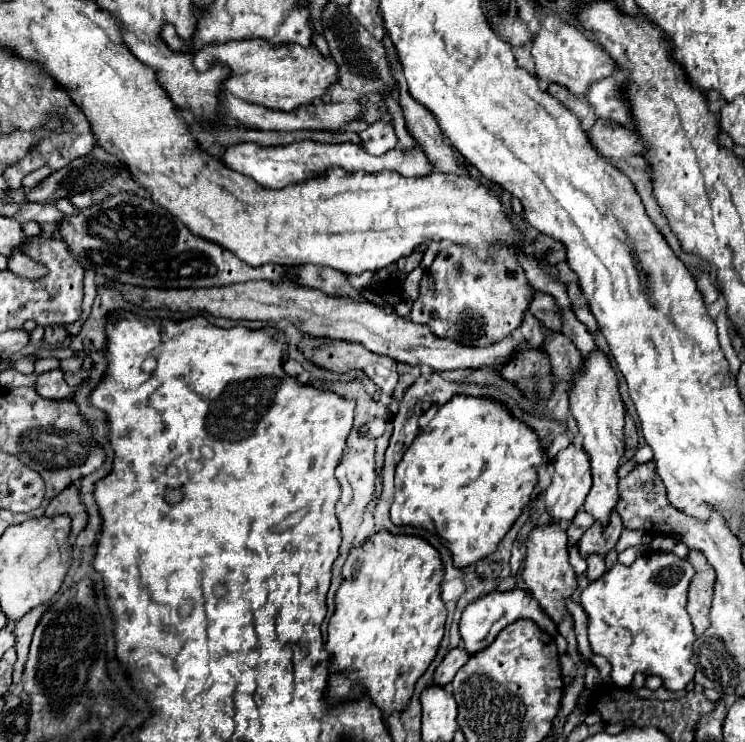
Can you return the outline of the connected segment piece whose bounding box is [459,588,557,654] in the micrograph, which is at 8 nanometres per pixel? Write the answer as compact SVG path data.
M515 588L515 590L509 590L509 592L491 592L487 596L481 596L479 600L471 602L463 614L461 614L461 620L459 620L459 634L463 638L463 644L465 644L465 650L469 654L475 654L475 652L481 652L492 644L497 635L503 628L513 623L513 620L517 618L529 618L533 620L541 630L545 630L547 634L551 636L557 636L557 624L541 610L539 602L527 592L527 590L521 590L521 588Z

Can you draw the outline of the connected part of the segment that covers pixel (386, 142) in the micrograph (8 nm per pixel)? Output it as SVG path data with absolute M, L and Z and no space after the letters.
M385 120L369 124L363 132L359 132L359 138L361 138L363 150L373 156L379 156L397 146L397 136L395 136L393 124L385 122Z

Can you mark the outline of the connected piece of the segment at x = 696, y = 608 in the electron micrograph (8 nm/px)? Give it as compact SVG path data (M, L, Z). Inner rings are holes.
M691 550L687 560L695 566L697 574L689 586L689 604L687 604L687 612L691 616L691 622L695 626L695 636L701 636L707 628L709 628L709 608L711 608L711 600L713 600L713 584L715 584L715 570L713 566L707 562L707 558L697 552Z

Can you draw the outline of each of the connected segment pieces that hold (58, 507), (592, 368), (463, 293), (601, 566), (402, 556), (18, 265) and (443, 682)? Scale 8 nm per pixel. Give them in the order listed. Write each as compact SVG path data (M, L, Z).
M73 484L67 490L63 490L55 500L51 500L47 512L47 516L57 516L57 514L69 514L73 518L73 526L71 526L71 536L77 536L89 522L87 516L87 506L79 500L79 486Z
M595 350L587 358L587 374L583 374L579 382L573 382L569 402L571 402L571 412L579 424L579 432L583 434L583 446L591 458L591 472L593 472L593 488L587 494L583 510L587 510L605 528L611 510L615 510L619 502L617 470L625 454L625 442L623 442L625 404L619 394L617 374L613 372L609 358L601 350Z
M447 244L421 278L411 320L427 324L439 338L453 338L463 346L491 346L521 326L531 300L533 286L511 250L499 248L491 262L479 262L471 250Z
M591 554L587 556L587 580L593 582L597 578L601 578L605 574L605 558L599 554Z
M377 532L373 538L353 548L343 566L343 584L335 598L335 614L329 620L327 650L331 650L331 676L325 698L331 704L353 702L367 694L383 710L383 720L393 712L403 712L415 690L415 682L427 672L443 640L447 608L441 600L443 564L439 552L419 536L393 536Z
M15 254L15 258L9 260L9 270L21 278L29 278L29 280L39 280L45 278L49 274L49 270L39 264L37 260L25 256L25 254Z
M453 648L449 650L449 654L443 658L443 662L439 664L439 668L435 670L435 676L433 676L433 684L435 686L447 686L453 676L457 674L457 670L467 664L469 660L469 654L463 650L463 648Z

